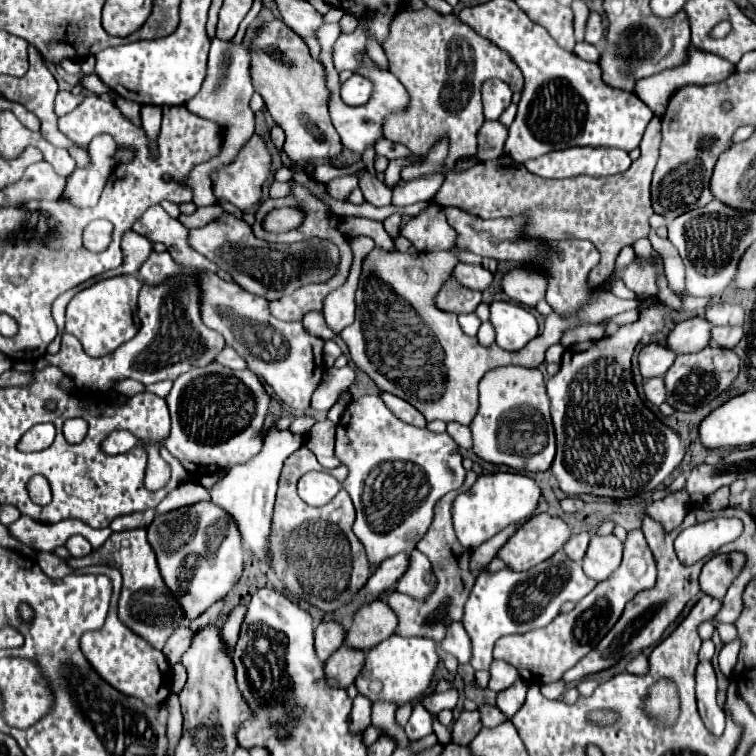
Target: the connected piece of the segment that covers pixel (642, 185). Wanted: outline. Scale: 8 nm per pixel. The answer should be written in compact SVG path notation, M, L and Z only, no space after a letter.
M654 117L648 123L644 139L640 143L640 157L626 169L624 173L612 177L570 177L570 179L542 179L526 171L522 163L514 163L508 155L502 155L494 161L476 163L464 171L448 169L444 165L446 145L440 141L428 155L426 161L414 167L402 169L402 181L410 181L422 175L442 173L444 183L432 199L440 207L458 207L470 215L480 219L498 219L498 217L514 217L526 215L524 237L538 241L562 241L562 239L588 239L596 245L602 259L596 269L592 269L594 287L604 283L612 271L614 261L622 247L632 245L634 241L648 237L650 223L648 219L654 215L650 201L650 181L652 171L658 161L660 147L660 119Z

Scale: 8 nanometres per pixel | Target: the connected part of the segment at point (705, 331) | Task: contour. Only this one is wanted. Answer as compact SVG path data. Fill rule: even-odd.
M692 317L676 323L676 327L666 337L666 347L670 347L670 351L676 355L698 353L710 343L710 329L712 323L702 317Z

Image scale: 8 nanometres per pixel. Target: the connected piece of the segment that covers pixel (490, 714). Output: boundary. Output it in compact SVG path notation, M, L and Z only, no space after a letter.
M482 705L480 713L482 713L484 727L496 727L508 719L506 715L502 715L502 711L498 711L498 707L490 707L490 705Z

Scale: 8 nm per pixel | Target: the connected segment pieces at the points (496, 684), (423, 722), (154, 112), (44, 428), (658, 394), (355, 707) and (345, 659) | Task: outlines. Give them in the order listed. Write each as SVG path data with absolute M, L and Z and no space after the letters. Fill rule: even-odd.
M498 659L492 661L492 665L490 665L490 683L488 683L488 687L492 691L498 693L498 691L510 687L516 679L518 679L518 671L514 667L510 667L510 665L506 665Z
M420 703L414 705L414 711L412 711L412 715L410 715L404 729L406 729L406 735L412 741L418 741L418 739L432 733L432 717L428 715L428 711Z
M142 105L142 127L146 127L146 131L152 135L150 143L154 143L154 135L158 135L160 119L162 119L162 107Z
M42 423L42 425L34 425L30 431L22 435L22 439L18 441L18 449L22 452L42 451L52 441L54 441L54 425Z
M654 377L654 379L644 381L642 389L644 389L644 397L650 405L658 407L666 401L666 389L664 389L664 383L662 383L662 377Z
M358 695L352 701L350 731L354 731L354 733L364 733L366 731L366 727L370 725L370 707L372 707L372 703L362 695Z
M342 645L324 663L326 683L330 683L330 687L342 687L342 689L346 689L358 677L360 669L362 669L362 663L364 663L364 653L362 651L350 649L350 647Z

